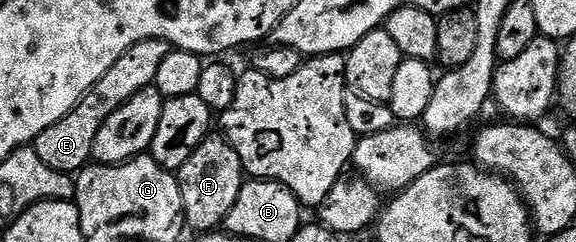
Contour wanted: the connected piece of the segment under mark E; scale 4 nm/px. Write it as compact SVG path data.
M144 41L135 43L135 47L119 58L115 67L91 87L83 95L83 99L59 123L51 123L47 131L40 133L37 138L31 142L31 147L51 167L51 171L59 171L76 175L85 168L86 165L93 161L93 148L95 147L95 138L99 136L99 130L102 129L103 123L131 99L131 95L139 95L139 91L150 88L156 82L159 75L159 67L163 64L163 59L171 52L171 47L165 41Z

